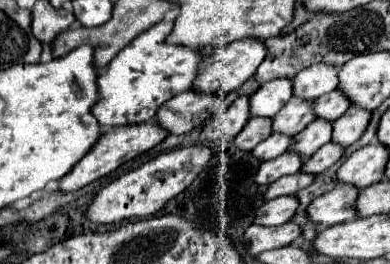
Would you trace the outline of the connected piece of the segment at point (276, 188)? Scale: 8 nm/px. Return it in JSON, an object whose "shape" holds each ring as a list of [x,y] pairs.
{"shape":[[[293,173],[293,175],[285,175],[281,179],[277,179],[275,183],[269,185],[265,197],[267,199],[275,199],[279,195],[295,195],[299,189],[309,187],[315,181],[313,173]]]}

